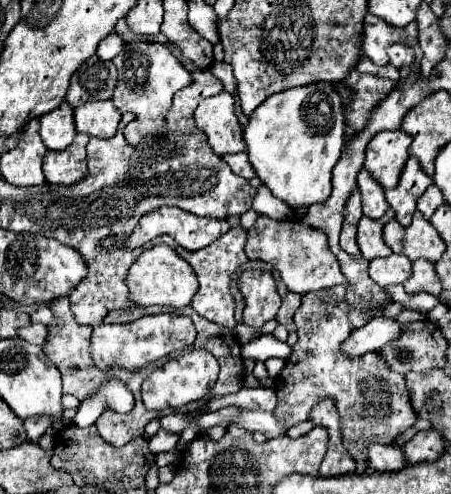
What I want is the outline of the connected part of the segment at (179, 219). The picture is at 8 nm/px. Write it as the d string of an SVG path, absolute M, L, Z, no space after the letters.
M163 206L159 210L153 210L151 214L145 214L139 224L135 226L133 234L125 240L125 248L133 250L133 248L141 248L145 246L149 240L161 236L161 234L169 234L171 238L175 238L175 242L187 250L201 250L205 246L209 246L211 242L215 242L221 234L225 234L229 230L229 222L227 220L215 220L215 218L199 218L191 212L179 210L175 206Z

